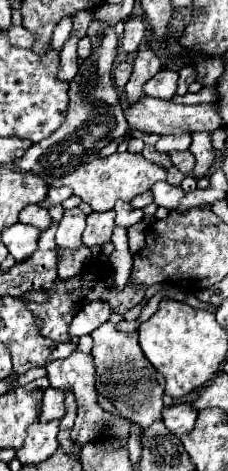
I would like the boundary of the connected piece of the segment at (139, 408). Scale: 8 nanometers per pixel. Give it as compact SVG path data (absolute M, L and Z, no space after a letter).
M102 323L98 329L92 333L94 347L92 347L92 357L96 365L96 389L100 395L110 399L116 409L122 413L124 419L138 423L142 429L150 427L154 421L162 419L162 395L164 395L164 385L160 381L160 373L152 367L152 363L144 357L140 343L138 343L138 333L124 333L116 329L116 323Z

